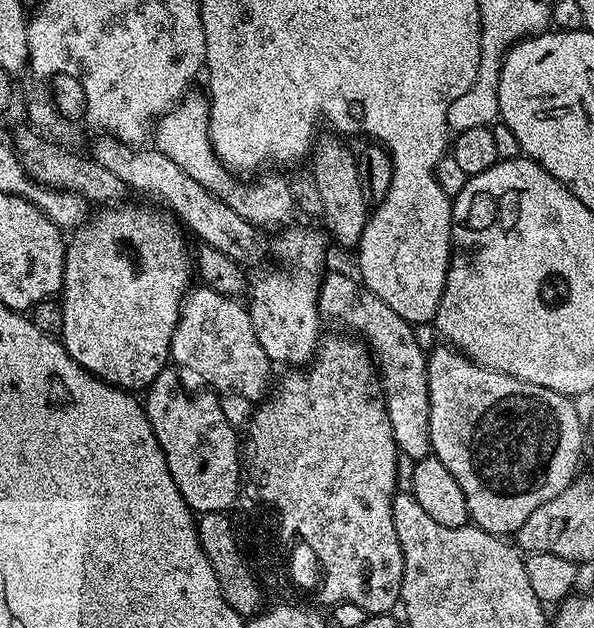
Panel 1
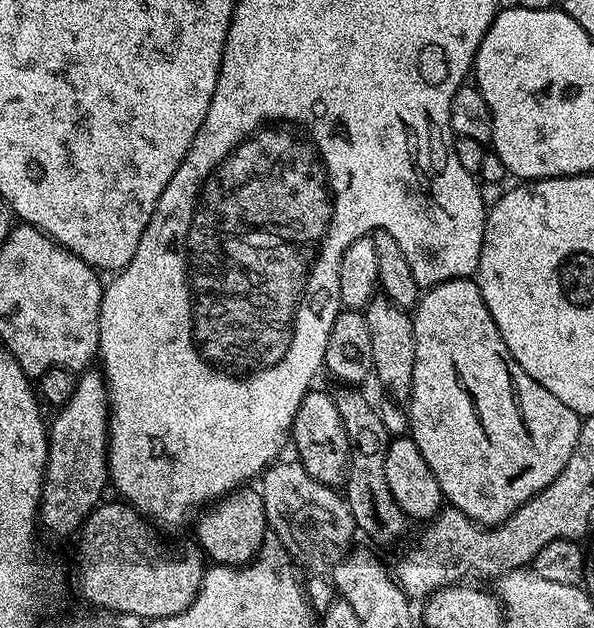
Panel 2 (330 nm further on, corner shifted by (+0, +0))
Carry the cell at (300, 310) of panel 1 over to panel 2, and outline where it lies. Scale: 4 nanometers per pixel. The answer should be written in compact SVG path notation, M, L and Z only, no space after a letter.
M310 390L302 398L294 414L290 433L291 447L296 447L295 455L304 465L306 474L319 484L343 485L348 474L348 439L338 415L338 406L331 395Z

